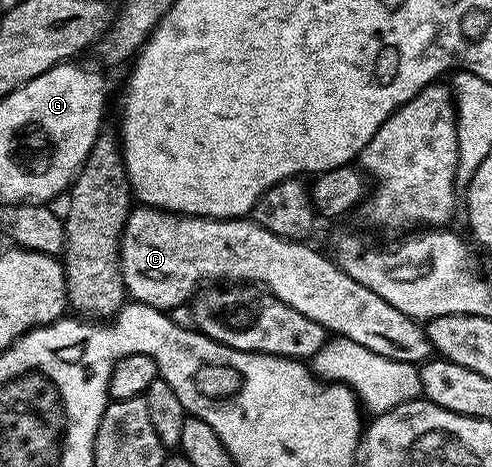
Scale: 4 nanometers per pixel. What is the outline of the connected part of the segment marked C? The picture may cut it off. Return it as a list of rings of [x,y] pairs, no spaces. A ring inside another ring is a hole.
[[[139,204],[127,215],[127,223],[123,225],[123,282],[134,301],[171,312],[182,302],[190,303],[200,287],[214,283],[211,282],[214,278],[231,278],[227,280],[235,284],[254,284],[268,290],[277,296],[277,300],[289,304],[289,308],[301,312],[301,316],[309,316],[309,320],[321,324],[332,335],[353,340],[353,344],[361,344],[361,348],[377,352],[377,356],[416,364],[432,357],[431,341],[422,321],[405,316],[405,312],[397,312],[397,308],[393,308],[393,304],[385,304],[377,292],[365,288],[365,284],[357,284],[357,280],[346,274],[328,255],[326,258],[307,245],[311,244],[306,241],[291,242],[288,238],[277,236],[246,217],[195,218],[191,214],[173,214],[170,210]]]

